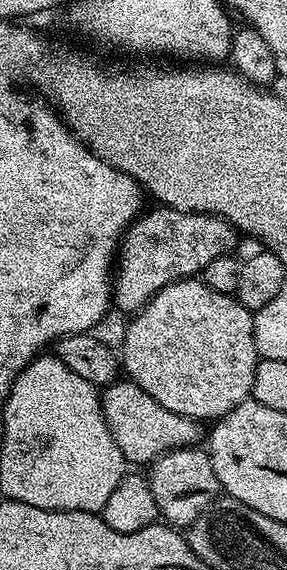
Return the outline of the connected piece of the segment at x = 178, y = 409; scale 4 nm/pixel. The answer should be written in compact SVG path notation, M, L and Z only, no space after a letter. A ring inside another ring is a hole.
M200 278L174 280L162 290L158 290L158 294L154 294L154 298L129 320L132 321L129 322L128 329L124 332L123 371L126 373L127 379L135 382L142 390L146 390L146 394L150 394L150 398L154 398L154 402L158 402L158 406L166 406L166 410L174 410L174 414L188 416L197 422L205 422L204 420L215 422L230 410L234 410L242 401L251 397L254 370L258 359L252 333L253 313L242 307L235 296L218 294L218 290L210 290L210 286L206 286L203 279Z

